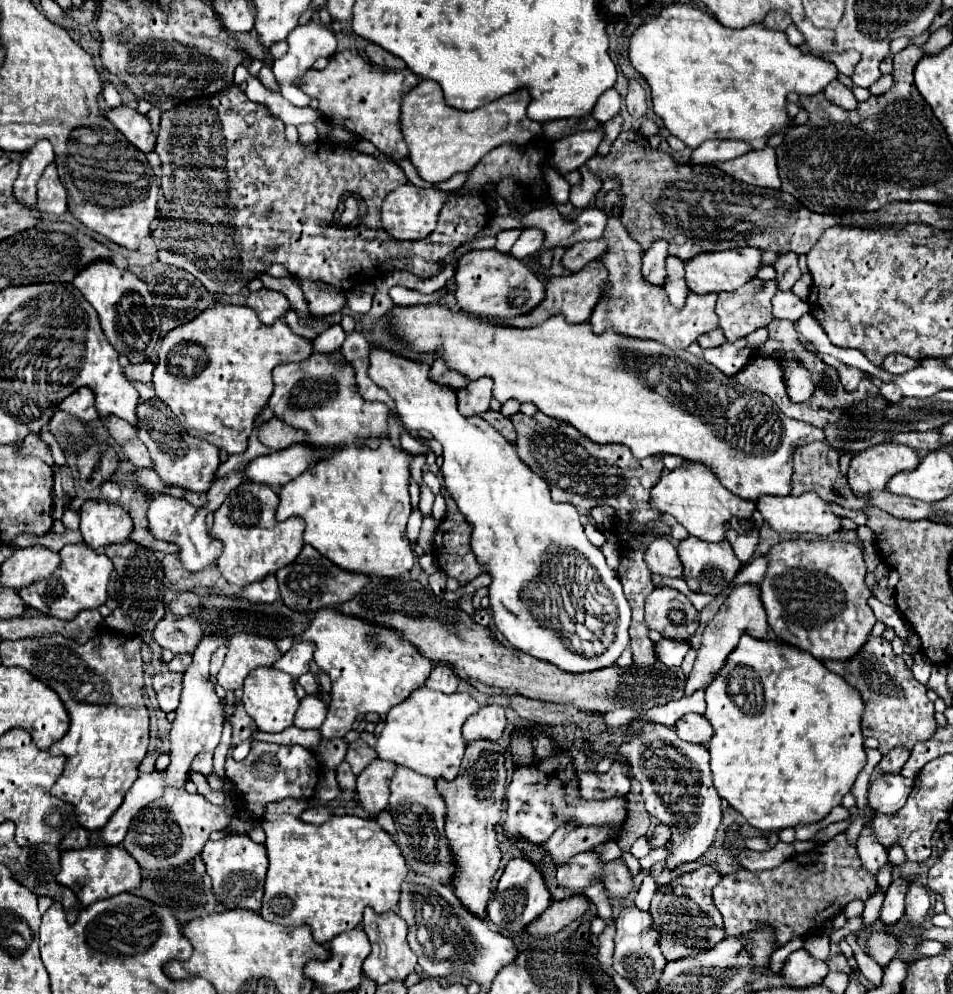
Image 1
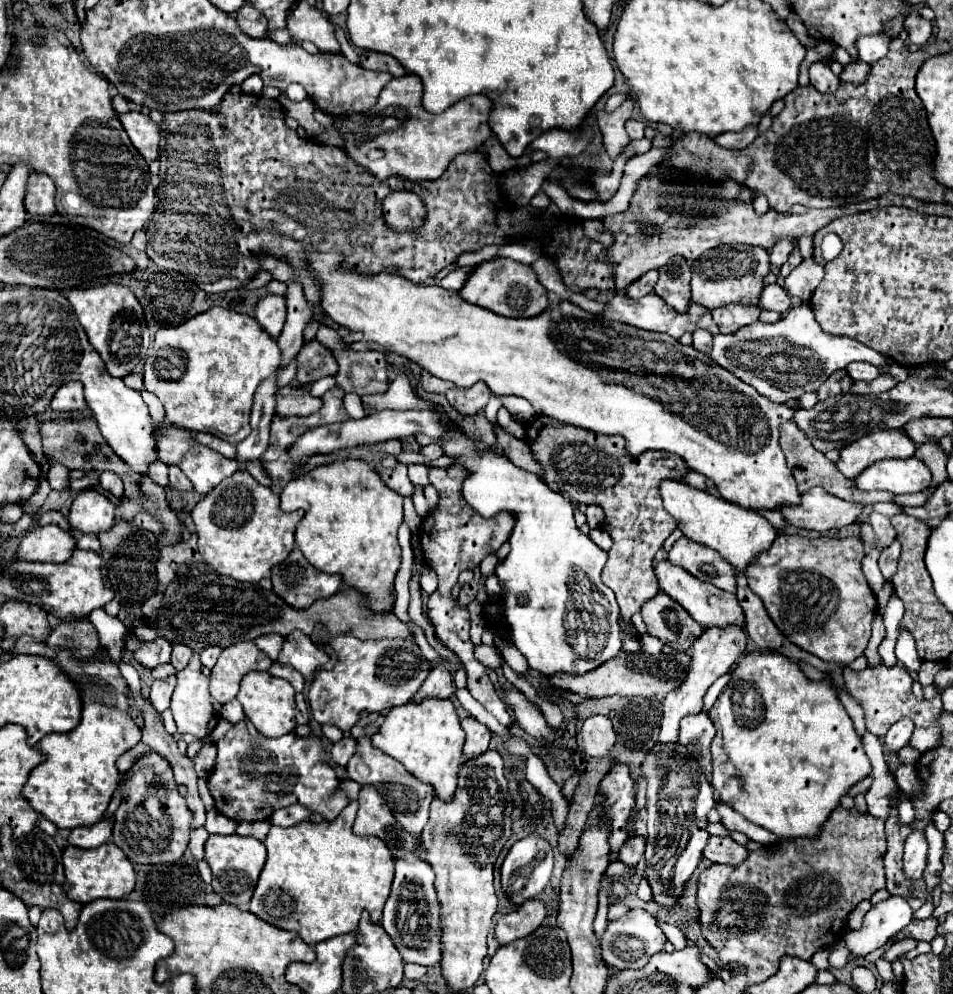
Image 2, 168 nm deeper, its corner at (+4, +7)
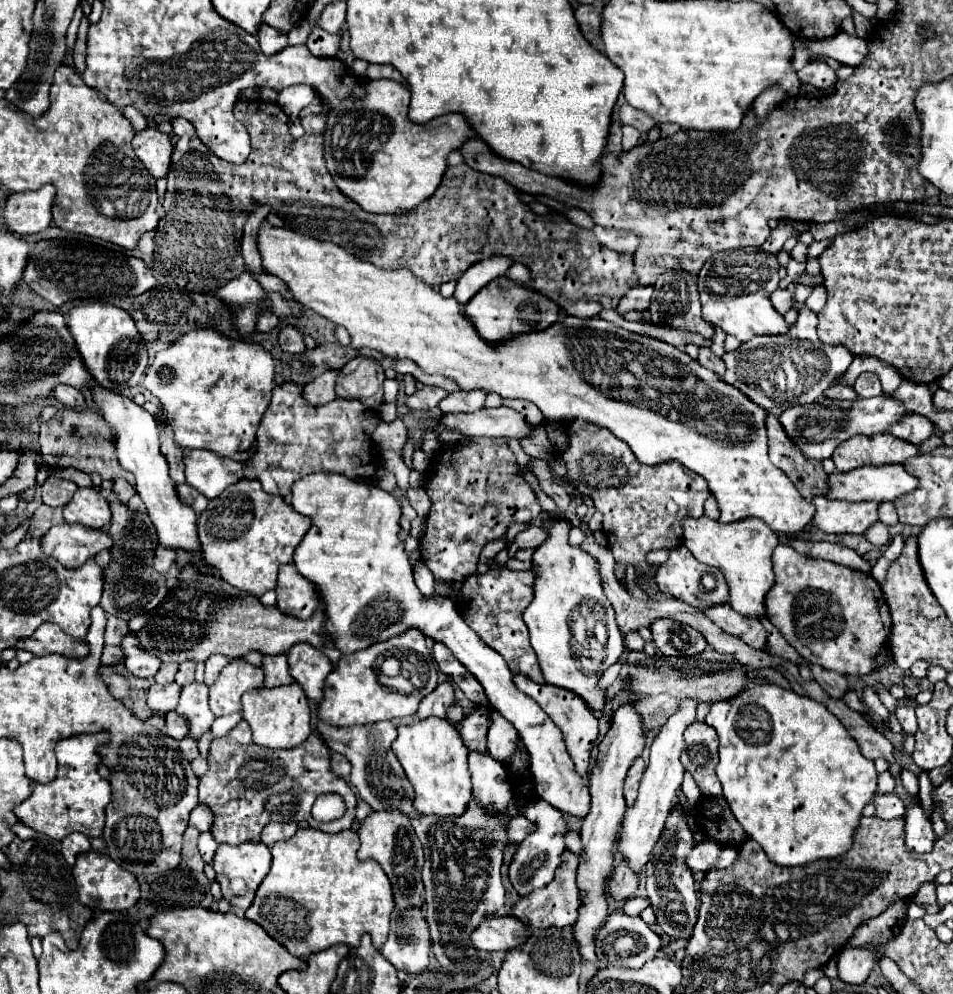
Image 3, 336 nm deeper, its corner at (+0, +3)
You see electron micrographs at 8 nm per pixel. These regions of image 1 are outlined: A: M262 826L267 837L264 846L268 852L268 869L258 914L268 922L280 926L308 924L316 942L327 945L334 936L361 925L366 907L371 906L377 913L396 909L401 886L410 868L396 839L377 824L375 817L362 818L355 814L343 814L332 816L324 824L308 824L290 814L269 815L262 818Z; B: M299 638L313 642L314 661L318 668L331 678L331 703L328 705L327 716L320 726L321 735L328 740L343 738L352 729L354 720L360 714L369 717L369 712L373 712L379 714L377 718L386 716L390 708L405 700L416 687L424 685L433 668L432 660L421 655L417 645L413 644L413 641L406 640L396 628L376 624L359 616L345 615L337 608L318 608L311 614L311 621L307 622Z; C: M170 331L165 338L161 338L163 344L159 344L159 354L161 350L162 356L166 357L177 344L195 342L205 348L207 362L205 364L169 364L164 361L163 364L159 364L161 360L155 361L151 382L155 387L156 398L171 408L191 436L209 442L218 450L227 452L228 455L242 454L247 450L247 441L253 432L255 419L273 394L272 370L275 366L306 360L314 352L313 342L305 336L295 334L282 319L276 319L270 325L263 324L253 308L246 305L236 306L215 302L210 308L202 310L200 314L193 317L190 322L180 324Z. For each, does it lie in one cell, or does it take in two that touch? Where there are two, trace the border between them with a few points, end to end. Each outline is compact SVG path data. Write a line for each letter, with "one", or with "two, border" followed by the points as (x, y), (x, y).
A: one
B: one
C: one

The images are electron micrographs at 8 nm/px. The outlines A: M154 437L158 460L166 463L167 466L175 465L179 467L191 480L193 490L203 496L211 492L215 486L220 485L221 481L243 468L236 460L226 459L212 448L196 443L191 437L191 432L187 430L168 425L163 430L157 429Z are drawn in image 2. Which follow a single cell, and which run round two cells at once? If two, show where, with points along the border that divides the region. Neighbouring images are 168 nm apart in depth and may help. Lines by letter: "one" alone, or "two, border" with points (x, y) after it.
A: one

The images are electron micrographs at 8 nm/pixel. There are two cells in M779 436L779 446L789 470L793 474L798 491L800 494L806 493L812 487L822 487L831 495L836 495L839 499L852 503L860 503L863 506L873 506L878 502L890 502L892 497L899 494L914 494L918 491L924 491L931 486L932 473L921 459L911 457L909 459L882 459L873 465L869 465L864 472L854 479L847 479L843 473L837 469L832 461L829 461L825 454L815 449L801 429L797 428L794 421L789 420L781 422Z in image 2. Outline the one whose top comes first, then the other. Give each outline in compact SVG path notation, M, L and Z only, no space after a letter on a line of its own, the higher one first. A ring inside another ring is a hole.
M794 421L781 422L779 431L779 446L781 446L787 466L793 474L800 494L806 493L806 491L809 491L812 487L822 487L822 489L825 489L825 491L828 491L831 495L836 495L839 499L852 503L860 503L863 506L873 506L873 504L878 502L892 501L894 494L888 492L859 491L854 483L852 483L851 479L847 479L843 476L843 473L837 469L835 463L829 461L829 459L825 457L825 454L821 454L821 451L813 447L809 438L802 434L801 429L797 428L797 424L794 424Z
M882 459L869 465L852 479L862 492L882 491L894 494L914 494L931 486L932 473L921 459Z

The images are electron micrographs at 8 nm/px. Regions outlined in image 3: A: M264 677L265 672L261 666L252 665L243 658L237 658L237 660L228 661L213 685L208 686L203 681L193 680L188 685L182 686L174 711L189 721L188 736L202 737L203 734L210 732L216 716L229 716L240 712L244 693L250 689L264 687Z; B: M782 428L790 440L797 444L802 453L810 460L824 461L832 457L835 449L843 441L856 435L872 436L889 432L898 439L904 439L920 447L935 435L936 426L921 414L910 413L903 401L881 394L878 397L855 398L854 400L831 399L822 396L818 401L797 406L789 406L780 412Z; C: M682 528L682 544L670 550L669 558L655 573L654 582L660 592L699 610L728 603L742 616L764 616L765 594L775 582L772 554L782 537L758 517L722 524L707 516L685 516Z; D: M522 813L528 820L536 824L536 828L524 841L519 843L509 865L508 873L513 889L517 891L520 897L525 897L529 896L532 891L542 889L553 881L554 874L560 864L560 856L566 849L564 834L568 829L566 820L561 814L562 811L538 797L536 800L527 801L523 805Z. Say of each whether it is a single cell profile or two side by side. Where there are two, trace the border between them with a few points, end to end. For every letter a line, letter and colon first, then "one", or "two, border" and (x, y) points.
A: two, border (209, 686), (207, 692), (208, 704), (210, 710), (216, 715)
B: two, border (910, 413), (905, 414), (888, 431)
C: two, border (682, 543), (697, 559), (712, 565), (723, 574), (725, 583), (728, 586), (728, 602)
D: one

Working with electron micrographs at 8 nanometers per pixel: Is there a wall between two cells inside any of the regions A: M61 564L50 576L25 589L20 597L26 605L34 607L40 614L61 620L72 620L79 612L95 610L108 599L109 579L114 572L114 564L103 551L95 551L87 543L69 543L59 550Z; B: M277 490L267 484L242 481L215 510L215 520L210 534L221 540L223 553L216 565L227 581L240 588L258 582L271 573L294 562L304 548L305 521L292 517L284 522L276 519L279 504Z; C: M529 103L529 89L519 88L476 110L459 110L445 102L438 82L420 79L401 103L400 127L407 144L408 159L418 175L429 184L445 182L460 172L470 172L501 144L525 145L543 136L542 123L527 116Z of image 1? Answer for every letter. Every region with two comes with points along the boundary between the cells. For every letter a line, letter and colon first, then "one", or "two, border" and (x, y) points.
A: one
B: one
C: one

